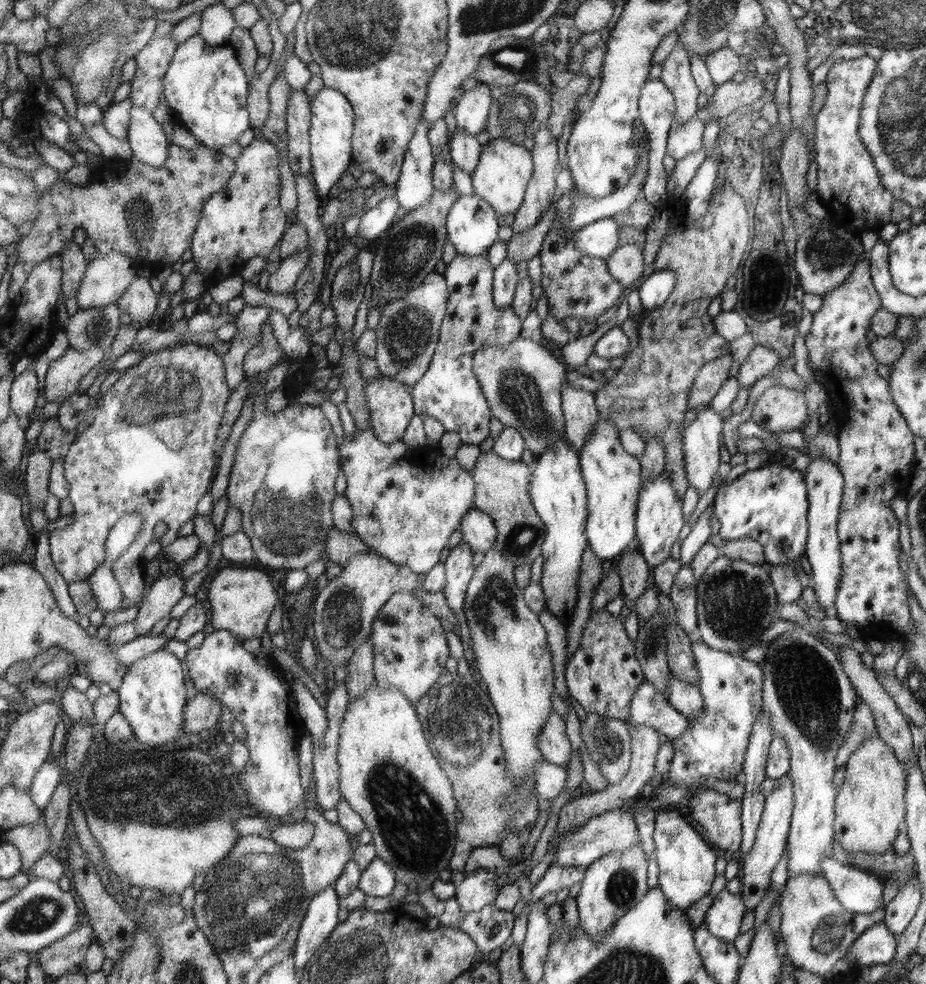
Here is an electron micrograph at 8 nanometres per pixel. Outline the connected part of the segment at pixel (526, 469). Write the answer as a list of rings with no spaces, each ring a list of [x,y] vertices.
[[[495,452],[481,453],[471,476],[475,480],[475,510],[487,513],[498,526],[496,549],[516,567],[531,564],[542,553],[544,524],[531,501],[532,465],[522,461],[504,460]]]

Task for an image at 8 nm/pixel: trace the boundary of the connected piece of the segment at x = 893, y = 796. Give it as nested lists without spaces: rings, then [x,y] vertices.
[[[876,732],[869,734],[864,743],[846,762],[846,776],[836,799],[836,840],[846,852],[878,854],[891,850],[898,834],[906,828],[904,804],[907,792],[903,764],[896,758],[894,749],[879,739]]]

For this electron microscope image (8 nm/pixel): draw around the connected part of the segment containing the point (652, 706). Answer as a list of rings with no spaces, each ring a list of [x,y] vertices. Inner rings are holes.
[[[646,680],[635,690],[627,720],[635,724],[649,724],[671,740],[690,728],[691,719],[672,708],[667,697]]]

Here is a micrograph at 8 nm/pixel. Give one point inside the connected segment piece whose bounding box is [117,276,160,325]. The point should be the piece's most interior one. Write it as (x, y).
(139, 301)

